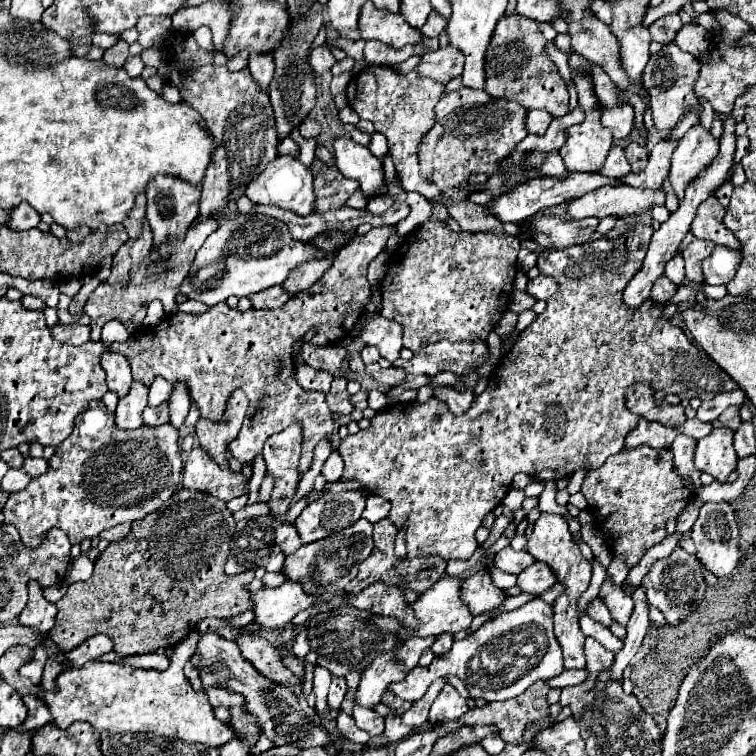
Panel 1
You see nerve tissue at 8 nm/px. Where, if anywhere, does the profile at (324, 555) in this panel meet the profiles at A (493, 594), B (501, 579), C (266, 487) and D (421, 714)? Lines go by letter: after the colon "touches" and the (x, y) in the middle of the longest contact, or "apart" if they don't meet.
A: apart
B: apart
C: apart
D: apart

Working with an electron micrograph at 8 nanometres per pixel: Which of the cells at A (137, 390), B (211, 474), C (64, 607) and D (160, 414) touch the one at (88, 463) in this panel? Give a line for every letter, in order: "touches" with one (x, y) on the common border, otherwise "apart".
A: touches (124, 429)
B: touches (182, 469)
C: touches (154, 510)
D: touches (156, 425)

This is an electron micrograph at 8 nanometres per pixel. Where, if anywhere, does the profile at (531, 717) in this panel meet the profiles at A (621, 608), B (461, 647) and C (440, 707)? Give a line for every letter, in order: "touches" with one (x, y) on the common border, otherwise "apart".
A: apart
B: touches (520, 693)
C: touches (462, 714)

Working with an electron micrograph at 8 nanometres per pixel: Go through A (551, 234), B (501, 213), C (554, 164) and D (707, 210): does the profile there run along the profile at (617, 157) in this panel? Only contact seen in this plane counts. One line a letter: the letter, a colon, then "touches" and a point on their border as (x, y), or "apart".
A: apart
B: touches (609, 176)
C: apart
D: apart

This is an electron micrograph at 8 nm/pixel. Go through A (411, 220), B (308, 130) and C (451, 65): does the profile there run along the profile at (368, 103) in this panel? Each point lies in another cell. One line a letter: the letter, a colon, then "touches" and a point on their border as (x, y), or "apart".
A: touches (419, 193)
B: apart
C: touches (429, 78)

